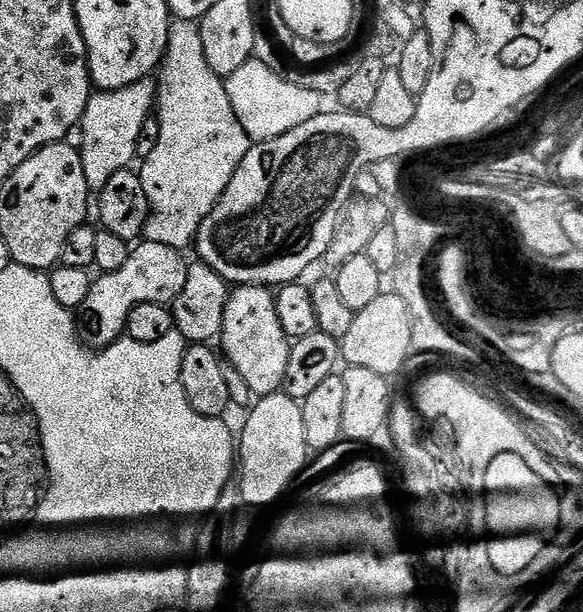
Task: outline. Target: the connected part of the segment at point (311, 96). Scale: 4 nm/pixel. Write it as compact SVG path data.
M255 57L242 65L242 69L227 76L226 82L230 105L234 105L234 117L238 117L242 129L246 129L253 144L282 137L282 133L290 133L290 129L306 125L306 121L310 121L322 111L322 95L319 90L302 89L298 85L290 85L290 81L282 81L282 77L274 73L274 69L266 69L266 65L259 63Z

